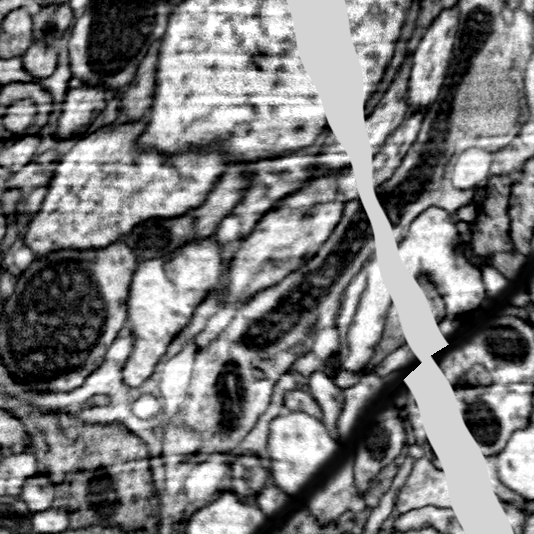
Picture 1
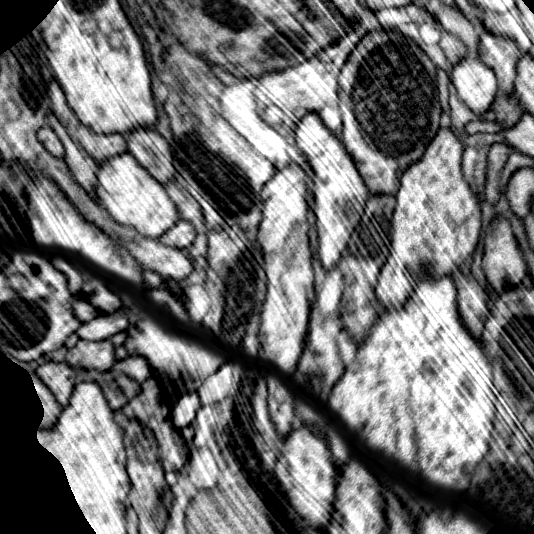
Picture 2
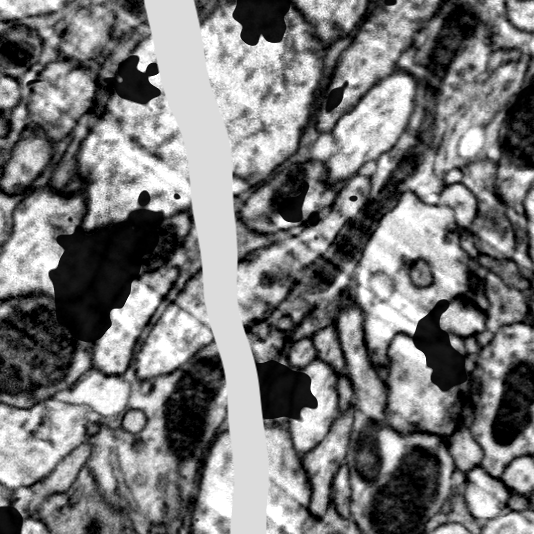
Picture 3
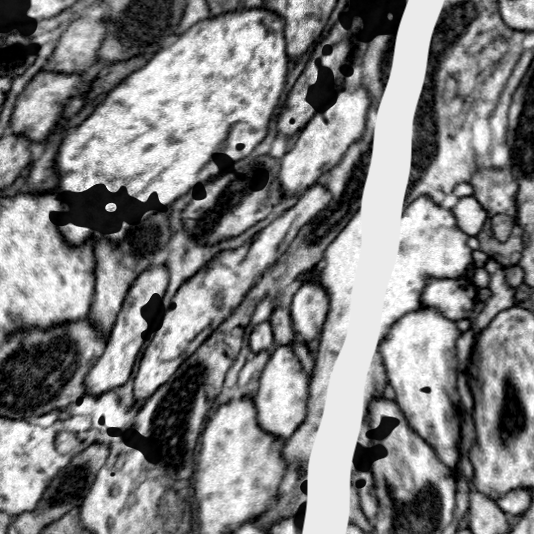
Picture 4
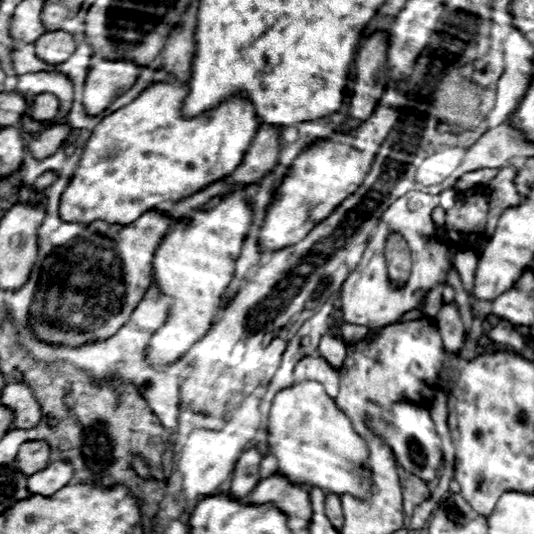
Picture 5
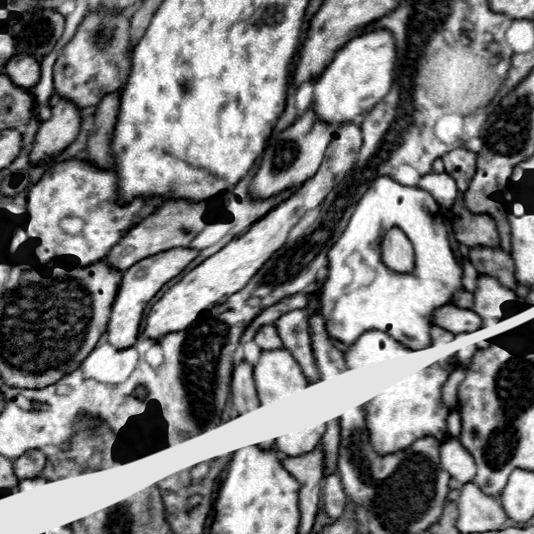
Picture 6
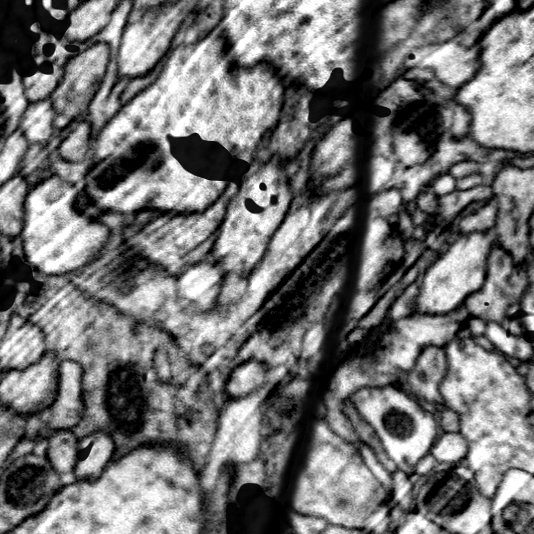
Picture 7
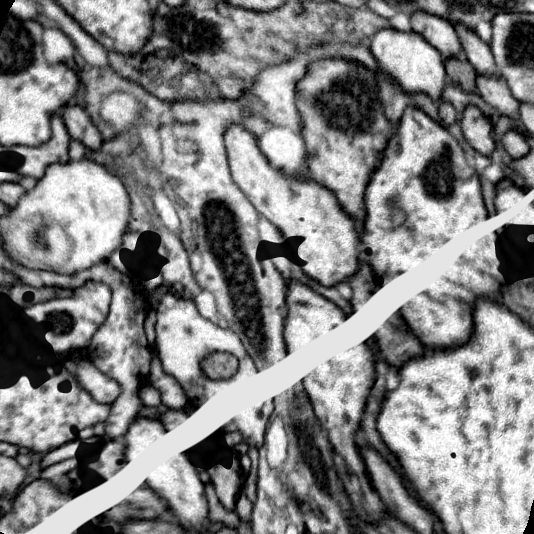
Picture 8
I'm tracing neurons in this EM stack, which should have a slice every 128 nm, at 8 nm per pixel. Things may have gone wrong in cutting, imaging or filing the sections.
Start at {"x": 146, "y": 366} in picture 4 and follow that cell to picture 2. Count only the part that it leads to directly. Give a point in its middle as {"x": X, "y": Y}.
{"x": 283, "y": 231}

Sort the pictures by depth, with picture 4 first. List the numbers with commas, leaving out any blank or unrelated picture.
4, 3, 6, 2, 1, 5, 8, 7

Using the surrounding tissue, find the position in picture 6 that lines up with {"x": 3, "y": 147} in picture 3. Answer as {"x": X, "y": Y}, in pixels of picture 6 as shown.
{"x": 19, "y": 133}

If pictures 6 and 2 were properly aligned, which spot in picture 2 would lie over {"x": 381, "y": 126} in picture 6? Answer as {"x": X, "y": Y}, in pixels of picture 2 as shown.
{"x": 257, "y": 422}

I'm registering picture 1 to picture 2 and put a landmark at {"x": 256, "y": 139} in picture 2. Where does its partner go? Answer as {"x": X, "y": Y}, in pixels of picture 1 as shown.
{"x": 173, "y": 400}

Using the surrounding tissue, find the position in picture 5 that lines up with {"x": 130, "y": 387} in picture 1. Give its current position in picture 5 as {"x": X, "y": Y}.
{"x": 140, "y": 373}

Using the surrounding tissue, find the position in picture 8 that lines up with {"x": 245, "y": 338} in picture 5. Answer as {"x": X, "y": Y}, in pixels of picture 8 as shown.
{"x": 205, "y": 199}

